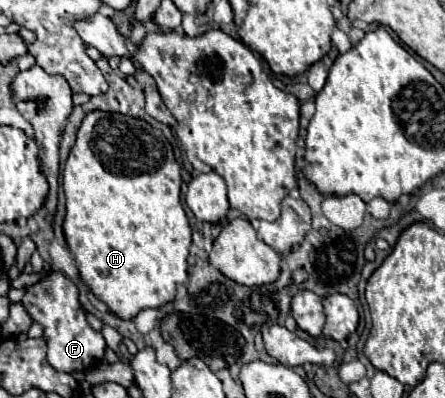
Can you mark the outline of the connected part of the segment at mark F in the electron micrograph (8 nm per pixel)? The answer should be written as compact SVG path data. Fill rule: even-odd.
M51 271L47 277L43 277L39 283L31 285L25 291L23 305L33 317L33 321L41 323L45 329L43 339L47 341L47 361L57 369L57 371L85 371L93 363L101 361L105 355L105 339L99 331L95 331L87 317L85 311L79 303L79 291L71 279L67 279L61 271Z

